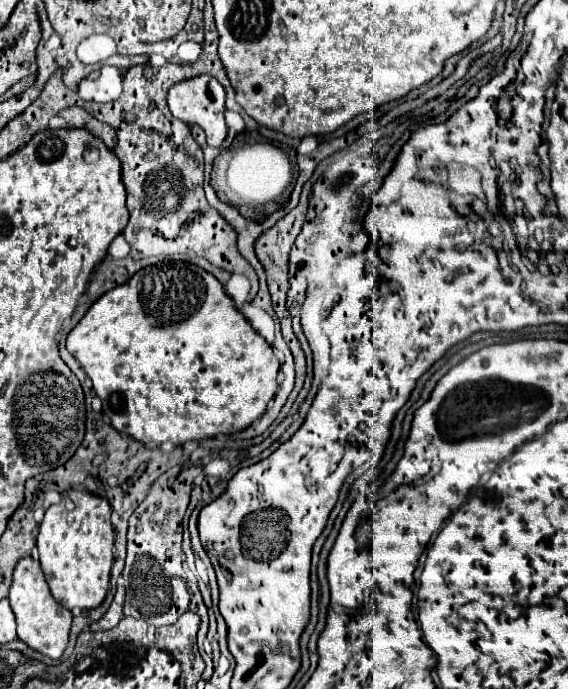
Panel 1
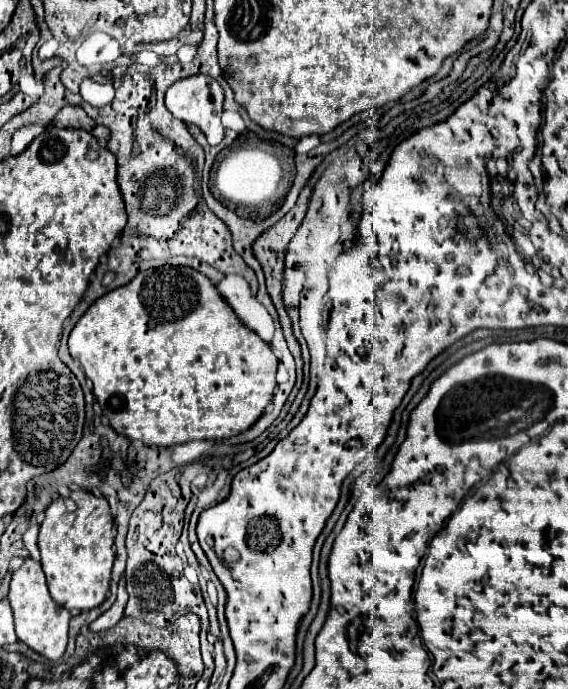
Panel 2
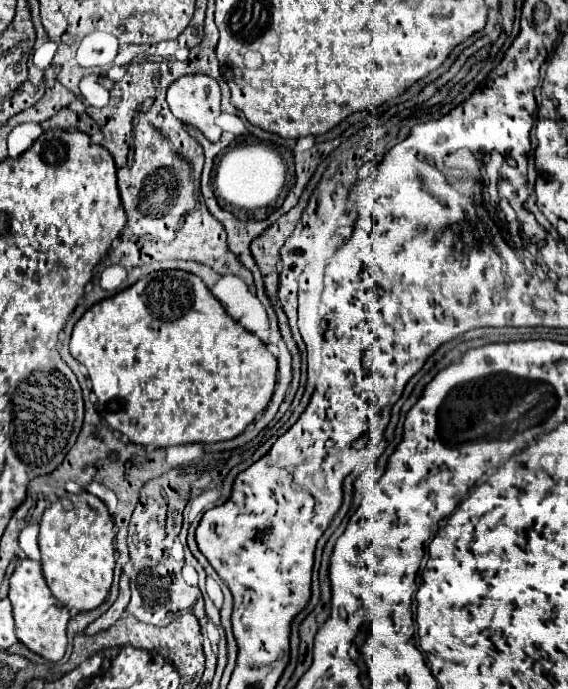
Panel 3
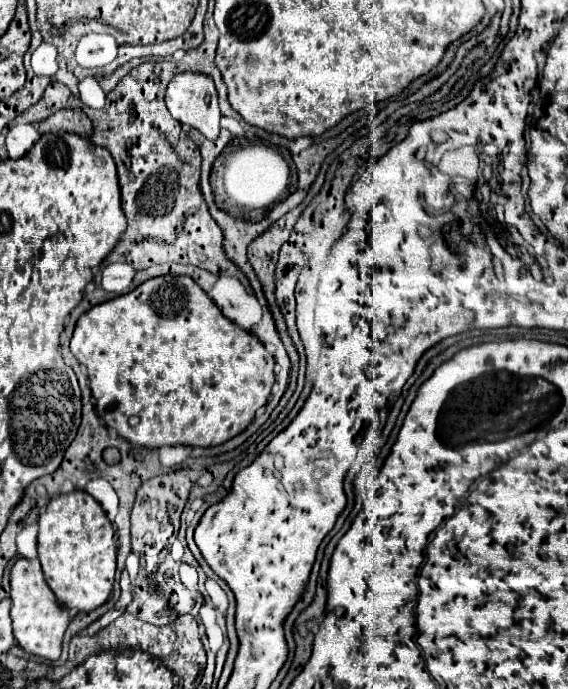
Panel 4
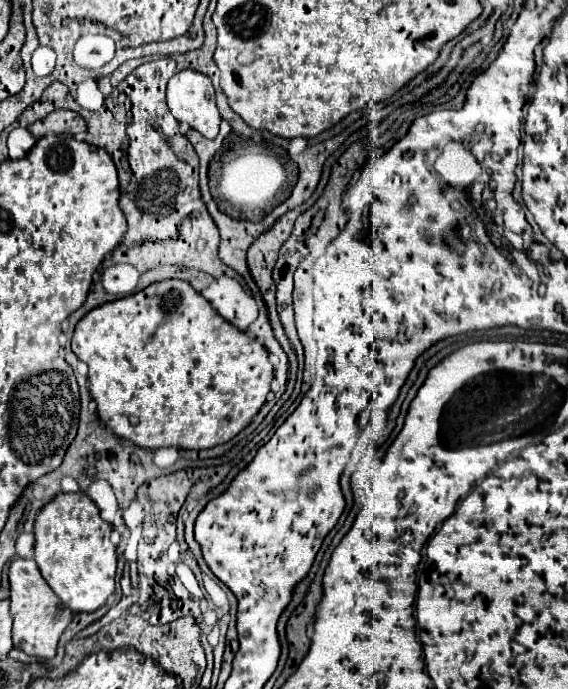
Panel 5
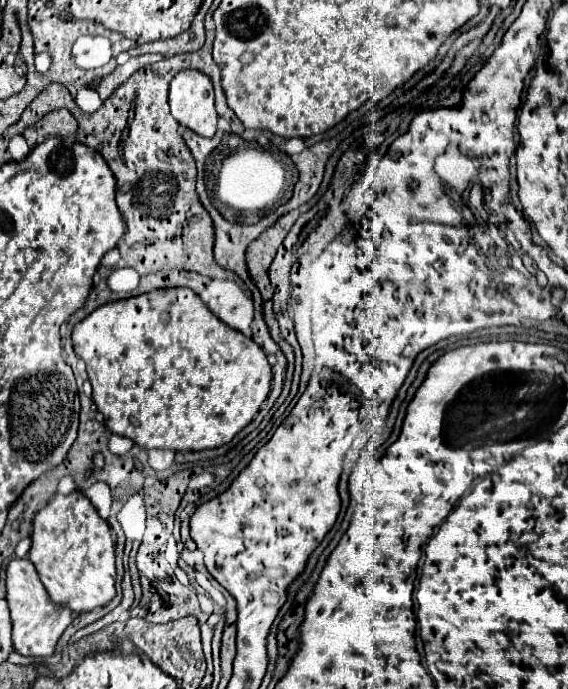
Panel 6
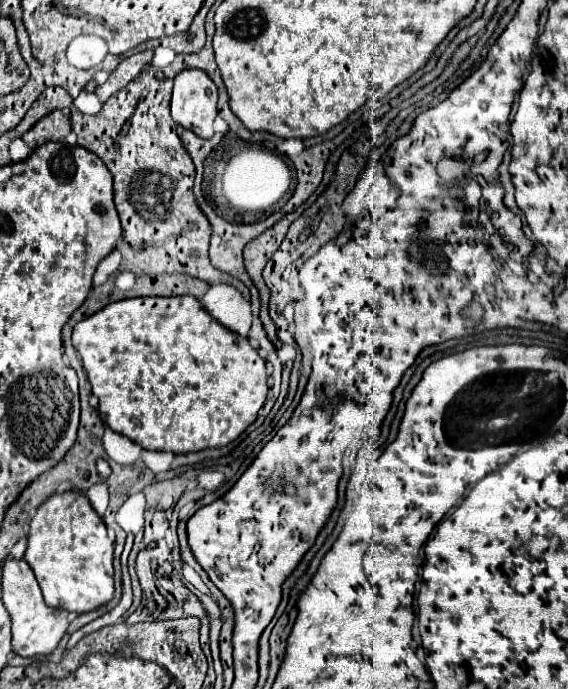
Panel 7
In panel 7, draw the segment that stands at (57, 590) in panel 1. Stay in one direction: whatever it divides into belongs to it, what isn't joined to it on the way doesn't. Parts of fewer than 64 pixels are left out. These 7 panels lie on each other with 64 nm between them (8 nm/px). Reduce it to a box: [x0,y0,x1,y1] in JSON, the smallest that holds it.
[24,490,114,614]

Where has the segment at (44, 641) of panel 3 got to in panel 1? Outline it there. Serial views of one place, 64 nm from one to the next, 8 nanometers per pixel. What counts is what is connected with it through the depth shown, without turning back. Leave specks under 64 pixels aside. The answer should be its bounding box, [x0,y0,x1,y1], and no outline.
[10,558,72,658]

